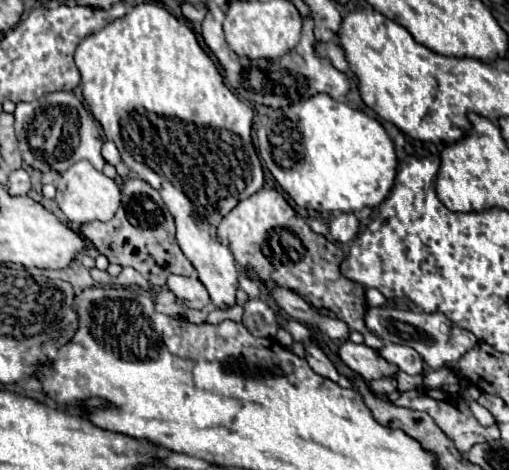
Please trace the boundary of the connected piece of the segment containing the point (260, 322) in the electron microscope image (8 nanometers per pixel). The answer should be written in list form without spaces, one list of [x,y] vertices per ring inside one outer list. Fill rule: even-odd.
[[[248,300],[244,304],[242,323],[251,334],[264,338],[274,338],[278,330],[276,314],[262,300]]]

